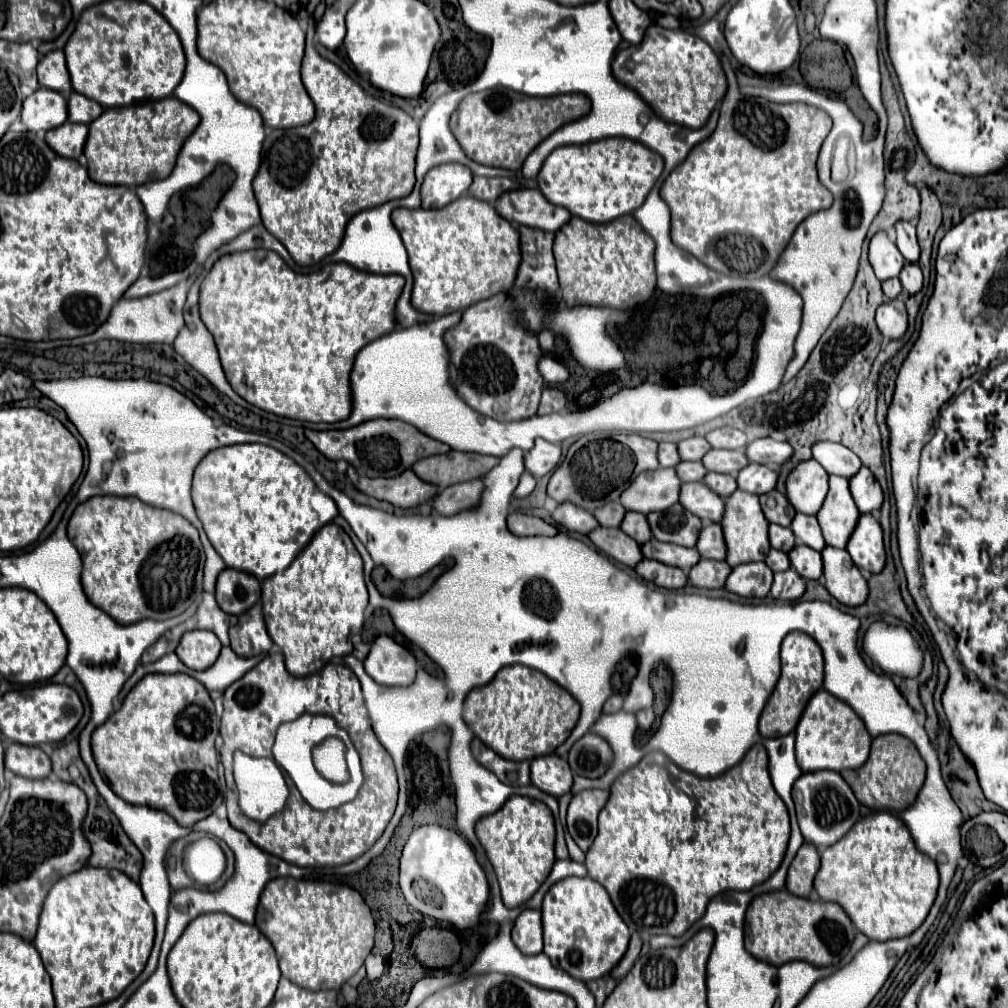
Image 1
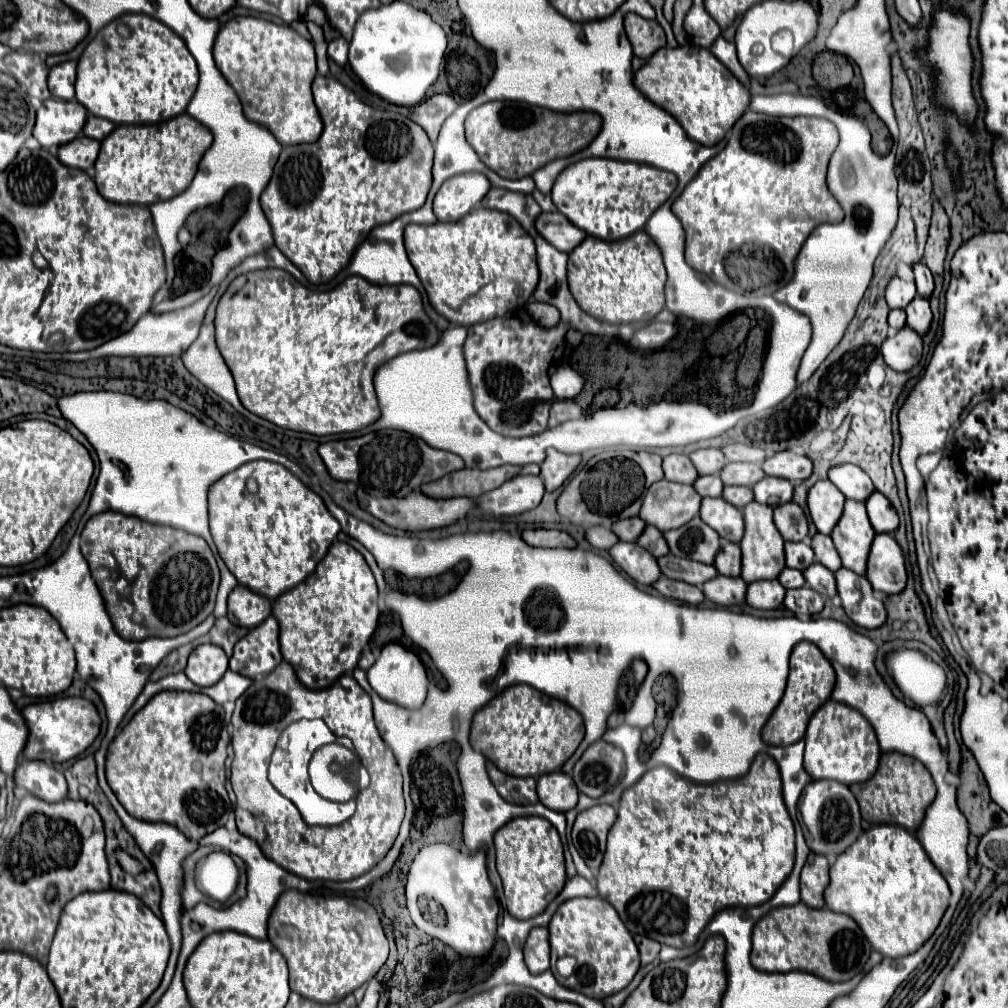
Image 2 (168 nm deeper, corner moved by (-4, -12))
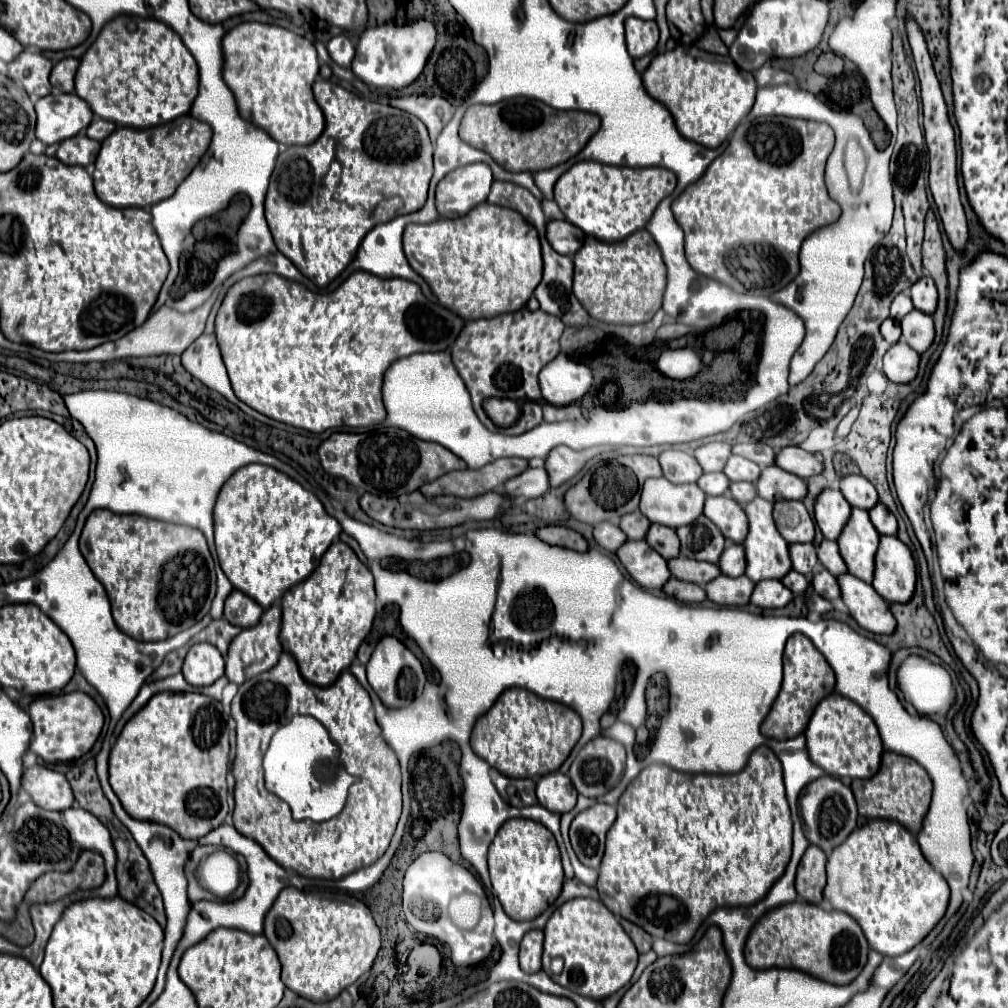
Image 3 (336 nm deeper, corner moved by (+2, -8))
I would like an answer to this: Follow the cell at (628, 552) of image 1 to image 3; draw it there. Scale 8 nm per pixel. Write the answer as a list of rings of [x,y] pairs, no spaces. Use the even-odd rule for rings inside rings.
[[[645,540],[625,542],[617,552],[619,562],[625,566],[629,576],[643,588],[661,588],[665,580],[671,578],[667,560],[659,556]]]

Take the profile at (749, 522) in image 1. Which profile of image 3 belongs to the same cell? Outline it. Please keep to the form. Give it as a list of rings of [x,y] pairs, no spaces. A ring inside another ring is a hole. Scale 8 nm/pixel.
[[[755,498],[749,504],[745,504],[745,514],[749,518],[749,534],[743,542],[745,558],[747,558],[745,574],[753,582],[761,582],[761,580],[767,580],[767,578],[781,580],[781,576],[785,576],[791,570],[787,542],[777,532],[775,524],[773,524],[773,518],[771,518],[771,510],[773,510],[773,504],[767,502],[767,500],[761,500],[761,498]]]

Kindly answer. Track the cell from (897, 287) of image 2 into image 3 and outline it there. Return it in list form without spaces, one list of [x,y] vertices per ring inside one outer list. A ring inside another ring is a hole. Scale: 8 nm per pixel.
[[[901,292],[901,294],[897,294],[897,296],[893,298],[893,302],[891,302],[891,318],[893,318],[893,320],[901,320],[905,314],[911,312],[911,308],[913,308],[911,298],[909,298],[905,292]]]

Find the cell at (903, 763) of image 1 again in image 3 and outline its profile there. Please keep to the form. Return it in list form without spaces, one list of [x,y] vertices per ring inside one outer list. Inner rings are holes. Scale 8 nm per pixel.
[[[883,752],[881,768],[873,778],[851,782],[859,816],[895,820],[903,824],[911,834],[917,834],[921,830],[923,816],[927,814],[927,808],[931,802],[931,788],[933,788],[931,778],[923,770],[923,766],[919,766],[913,758],[907,758],[895,752]]]

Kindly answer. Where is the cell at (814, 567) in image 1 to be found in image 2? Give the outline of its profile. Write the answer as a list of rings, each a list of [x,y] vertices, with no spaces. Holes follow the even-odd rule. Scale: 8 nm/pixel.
[[[811,564],[811,568],[807,568],[805,572],[803,572],[803,576],[805,576],[805,580],[807,580],[807,584],[815,590],[815,592],[819,592],[821,596],[835,596],[837,594],[837,588],[835,588],[835,574],[831,572],[831,570],[827,570],[825,566],[821,566],[821,564]]]

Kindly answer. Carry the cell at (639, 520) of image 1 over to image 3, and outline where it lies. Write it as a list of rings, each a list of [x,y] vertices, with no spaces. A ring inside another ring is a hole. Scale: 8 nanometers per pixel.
[[[651,524],[645,542],[657,550],[663,558],[677,558],[679,556],[679,544],[677,544],[677,534],[673,528],[661,526],[661,524]]]

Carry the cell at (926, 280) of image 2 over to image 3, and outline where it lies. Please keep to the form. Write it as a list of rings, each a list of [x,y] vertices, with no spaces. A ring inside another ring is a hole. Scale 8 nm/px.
[[[931,276],[919,278],[911,286],[909,294],[911,294],[911,300],[913,300],[917,310],[921,310],[925,314],[933,314],[935,312],[935,306],[937,306],[937,288],[935,288]]]

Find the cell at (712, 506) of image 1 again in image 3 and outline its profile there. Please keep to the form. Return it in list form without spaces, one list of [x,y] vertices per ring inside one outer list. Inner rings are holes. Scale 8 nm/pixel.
[[[717,496],[707,498],[703,514],[721,530],[721,534],[727,540],[743,542],[747,532],[747,516],[743,512],[743,506],[737,504],[731,496]]]

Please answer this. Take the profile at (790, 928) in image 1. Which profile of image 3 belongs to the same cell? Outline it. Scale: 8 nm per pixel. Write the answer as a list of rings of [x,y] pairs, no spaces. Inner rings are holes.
[[[801,900],[769,910],[749,932],[745,960],[751,968],[795,968],[831,984],[849,984],[867,962],[869,944],[859,924],[845,912],[825,912]]]

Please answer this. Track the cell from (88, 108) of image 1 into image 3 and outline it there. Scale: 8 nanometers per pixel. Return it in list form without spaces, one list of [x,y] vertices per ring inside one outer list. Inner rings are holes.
[[[95,116],[95,118],[91,120],[91,124],[87,126],[87,136],[101,142],[101,140],[103,140],[105,136],[109,136],[113,130],[115,130],[115,124],[113,124],[113,122]]]

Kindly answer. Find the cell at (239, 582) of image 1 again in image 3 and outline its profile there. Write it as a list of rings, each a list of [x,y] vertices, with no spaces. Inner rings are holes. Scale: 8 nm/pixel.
[[[233,590],[225,600],[225,618],[235,626],[249,628],[257,624],[261,614],[263,614],[263,608],[243,592]]]

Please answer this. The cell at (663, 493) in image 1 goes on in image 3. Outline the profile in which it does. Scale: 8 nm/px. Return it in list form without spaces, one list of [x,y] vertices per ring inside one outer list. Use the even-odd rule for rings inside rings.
[[[649,478],[643,486],[639,510],[649,522],[677,528],[691,524],[703,512],[705,494],[697,484],[671,484],[667,478]]]

